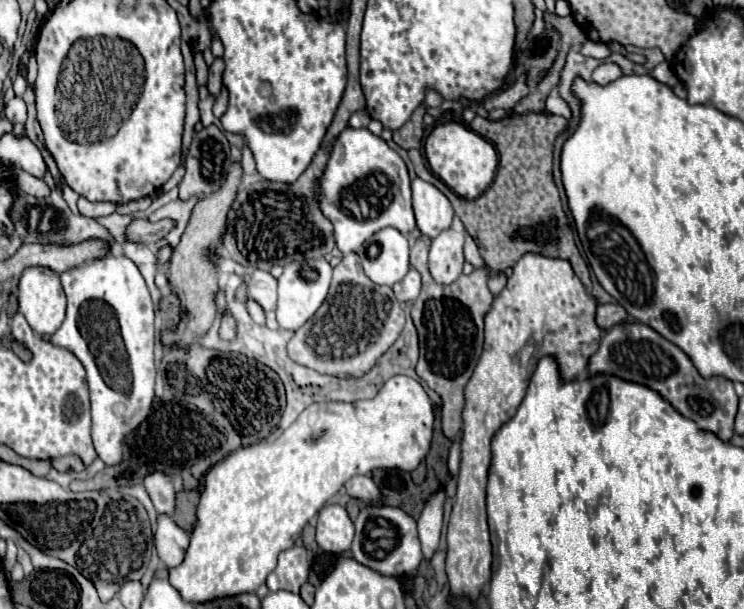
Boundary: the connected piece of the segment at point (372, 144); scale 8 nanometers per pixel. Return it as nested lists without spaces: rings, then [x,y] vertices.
[[[347,126],[341,136],[337,136],[325,176],[321,178],[321,210],[329,220],[333,220],[335,232],[337,232],[337,248],[343,254],[355,252],[361,244],[365,244],[375,232],[381,228],[393,226],[401,234],[411,234],[415,230],[415,216],[411,208],[411,186],[409,186],[409,174],[407,166],[401,160],[401,156],[387,146],[387,142],[381,136],[375,136],[367,128],[351,128]]]

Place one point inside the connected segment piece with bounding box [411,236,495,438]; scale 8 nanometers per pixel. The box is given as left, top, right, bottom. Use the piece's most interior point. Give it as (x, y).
(450, 320)

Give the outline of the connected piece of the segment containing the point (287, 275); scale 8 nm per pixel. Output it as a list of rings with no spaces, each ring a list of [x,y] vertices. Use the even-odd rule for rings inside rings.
[[[325,258],[317,260],[305,260],[297,264],[287,264],[283,274],[279,276],[279,300],[277,300],[277,322],[283,330],[295,332],[301,328],[315,312],[317,308],[325,302],[329,284],[331,284],[331,264]]]

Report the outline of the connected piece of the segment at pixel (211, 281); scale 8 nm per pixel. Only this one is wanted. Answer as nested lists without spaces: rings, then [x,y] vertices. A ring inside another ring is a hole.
[[[235,162],[231,166],[231,172],[229,172],[225,184],[217,192],[203,196],[193,208],[193,216],[181,236],[179,246],[175,248],[175,254],[171,256],[171,286],[179,294],[181,306],[183,306],[181,324],[177,326],[175,332],[163,330],[163,334],[161,334],[163,346],[169,346],[171,342],[181,344],[183,348],[193,344],[195,338],[203,336],[211,328],[211,324],[217,316],[219,274],[217,274],[217,266],[211,260],[211,246],[215,248],[215,254],[219,254],[219,256],[223,254],[223,236],[227,232],[227,212],[229,212],[231,204],[235,202],[241,178],[243,178],[243,168],[239,162]]]

